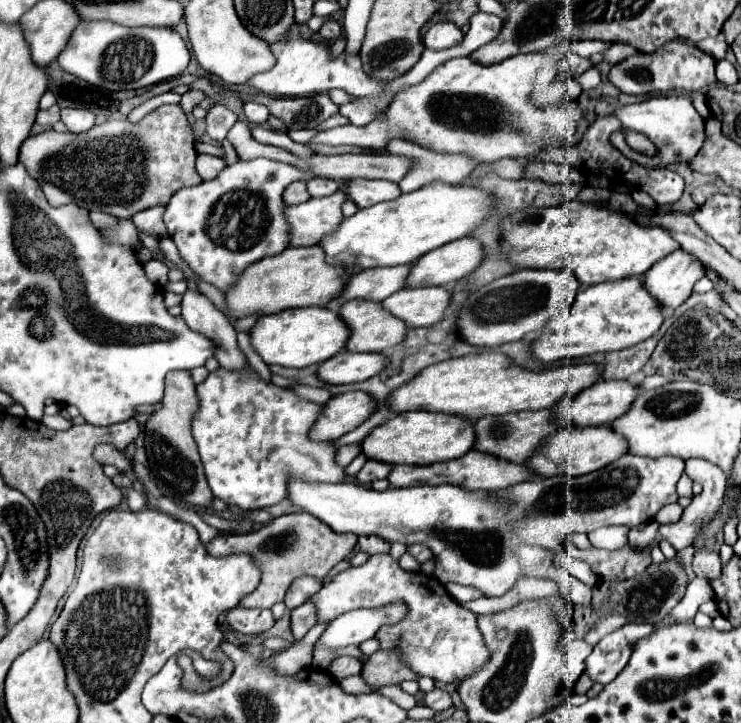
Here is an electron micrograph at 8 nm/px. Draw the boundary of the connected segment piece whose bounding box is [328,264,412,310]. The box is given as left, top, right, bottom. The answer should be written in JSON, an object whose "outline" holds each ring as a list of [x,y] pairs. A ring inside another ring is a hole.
{"outline":[[[412,264],[362,270],[360,274],[354,274],[352,278],[348,278],[344,292],[336,300],[332,300],[328,308],[338,310],[340,304],[344,304],[346,300],[352,300],[352,298],[382,302],[390,294],[406,288],[406,278],[408,278],[410,270],[412,270]]]}

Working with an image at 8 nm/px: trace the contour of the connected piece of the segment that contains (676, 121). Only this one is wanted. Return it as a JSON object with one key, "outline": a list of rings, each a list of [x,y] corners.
{"outline":[[[680,94],[680,96],[666,96],[666,98],[656,98],[656,100],[648,100],[648,102],[640,102],[640,104],[630,104],[630,106],[622,106],[616,110],[616,118],[622,122],[624,128],[628,130],[638,130],[644,134],[654,134],[654,146],[656,146],[656,154],[654,156],[646,156],[640,154],[636,150],[632,150],[626,140],[624,134],[614,132],[610,136],[610,142],[630,160],[644,164],[644,166],[666,166],[672,162],[686,162],[690,160],[704,144],[706,140],[706,130],[704,130],[704,118],[698,114],[698,110],[692,104],[690,94]]]}

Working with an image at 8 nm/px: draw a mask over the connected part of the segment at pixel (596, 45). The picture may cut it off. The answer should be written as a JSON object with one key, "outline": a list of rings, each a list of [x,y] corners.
{"outline":[[[580,40],[580,42],[568,42],[564,46],[568,46],[568,50],[580,54],[580,56],[592,56],[592,54],[600,54],[604,50],[608,50],[614,42],[600,42],[600,40]]]}

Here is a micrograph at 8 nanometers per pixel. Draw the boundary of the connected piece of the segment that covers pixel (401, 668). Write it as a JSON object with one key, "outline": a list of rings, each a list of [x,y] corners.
{"outline":[[[378,650],[368,658],[368,664],[362,670],[362,678],[370,686],[380,688],[388,684],[400,684],[402,680],[414,680],[414,674],[404,660],[400,662],[400,652]]]}

